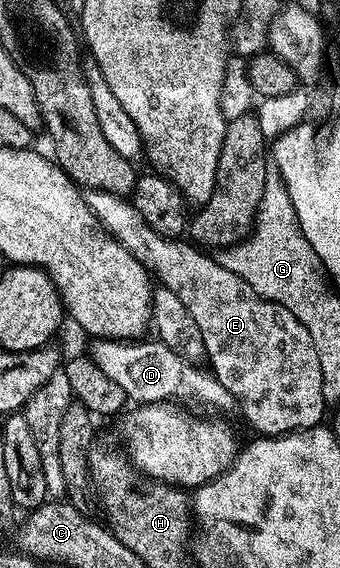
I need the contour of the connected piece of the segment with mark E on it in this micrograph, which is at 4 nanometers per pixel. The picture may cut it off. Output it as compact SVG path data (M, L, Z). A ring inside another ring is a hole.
M88 191L86 198L87 205L115 240L121 242L162 287L174 291L189 310L201 330L210 371L221 382L228 397L239 403L244 418L256 428L256 433L286 436L288 432L318 428L324 423L320 359L309 338L309 330L305 330L285 306L261 298L249 282L218 264L214 255L202 256L194 243L157 234L157 230L137 214L130 199L93 191Z

